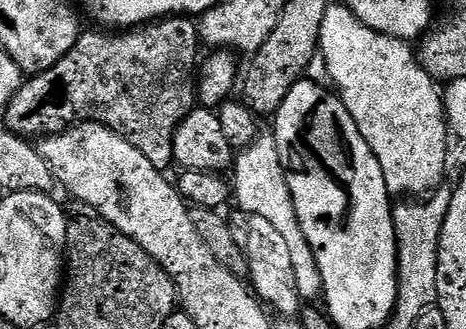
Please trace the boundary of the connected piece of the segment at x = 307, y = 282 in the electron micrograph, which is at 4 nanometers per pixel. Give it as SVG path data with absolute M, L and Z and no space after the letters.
M260 133L252 141L252 145L237 152L232 164L232 195L247 211L247 216L263 218L285 238L289 256L292 257L292 268L296 277L296 289L301 298L314 301L322 295L322 278L316 265L316 257L304 237L304 229L300 229L300 221L296 217L296 205L292 201L292 193L288 189L286 170L280 161L280 149L276 149L273 134Z

